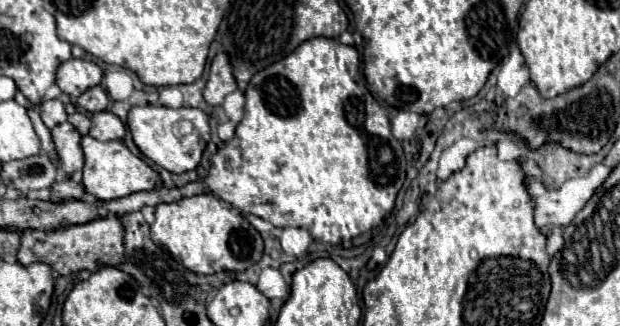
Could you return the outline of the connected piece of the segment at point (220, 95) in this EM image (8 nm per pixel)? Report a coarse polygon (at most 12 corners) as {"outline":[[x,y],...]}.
{"outline":[[219,52],[209,70],[203,96],[219,106],[237,90],[225,52]]}

